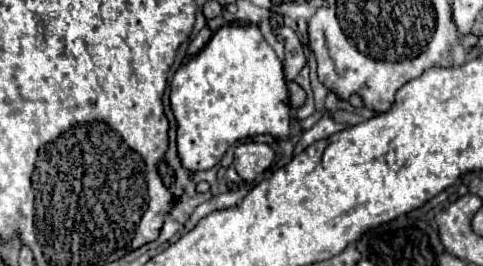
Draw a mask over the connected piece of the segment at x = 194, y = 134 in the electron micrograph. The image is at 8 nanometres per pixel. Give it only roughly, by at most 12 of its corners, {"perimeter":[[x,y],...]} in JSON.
{"perimeter":[[223,26],[175,72],[177,150],[213,168],[257,134],[289,138],[283,60]]}

